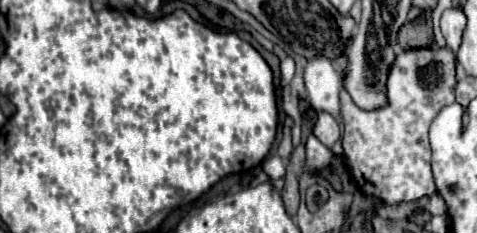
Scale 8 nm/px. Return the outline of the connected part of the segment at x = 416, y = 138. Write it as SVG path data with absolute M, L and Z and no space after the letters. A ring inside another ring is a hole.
M410 49L396 57L390 77L388 77L388 105L376 111L362 111L352 101L346 91L340 91L341 113L344 121L344 157L346 167L358 189L364 195L376 197L382 205L396 205L402 201L416 201L424 195L432 195L436 191L434 177L430 169L430 143L428 143L428 129L438 111L450 103L454 103L454 87L456 87L456 55L450 49ZM430 65L440 67L438 83L424 83L420 69L428 69Z

